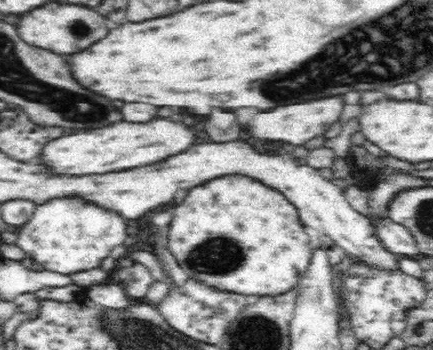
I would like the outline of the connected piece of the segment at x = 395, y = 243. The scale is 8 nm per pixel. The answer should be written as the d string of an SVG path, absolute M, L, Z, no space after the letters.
M389 218L377 221L375 224L379 239L389 251L407 258L417 258L417 244L405 226Z

